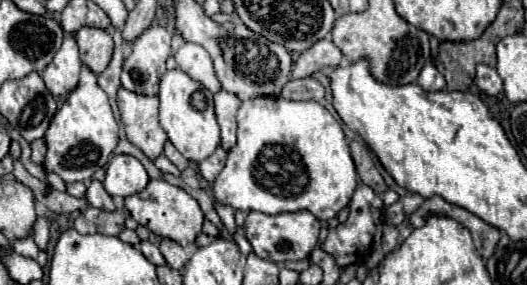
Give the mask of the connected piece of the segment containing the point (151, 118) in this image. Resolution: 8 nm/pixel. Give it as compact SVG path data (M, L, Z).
M119 88L117 106L119 106L121 122L125 126L127 140L135 144L139 150L143 150L143 154L151 160L163 154L163 144L167 142L167 134L163 132L157 120L159 98L139 96L135 92L127 92L125 88Z

